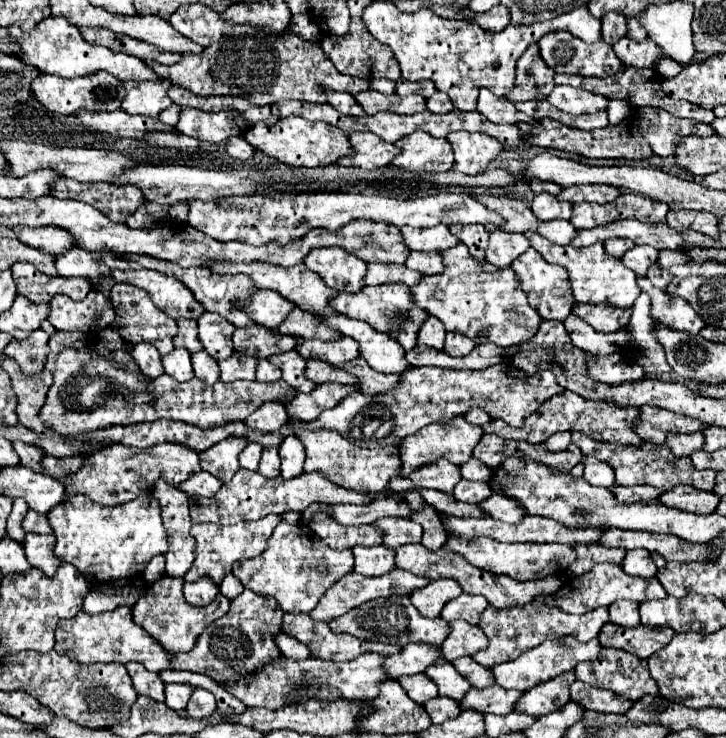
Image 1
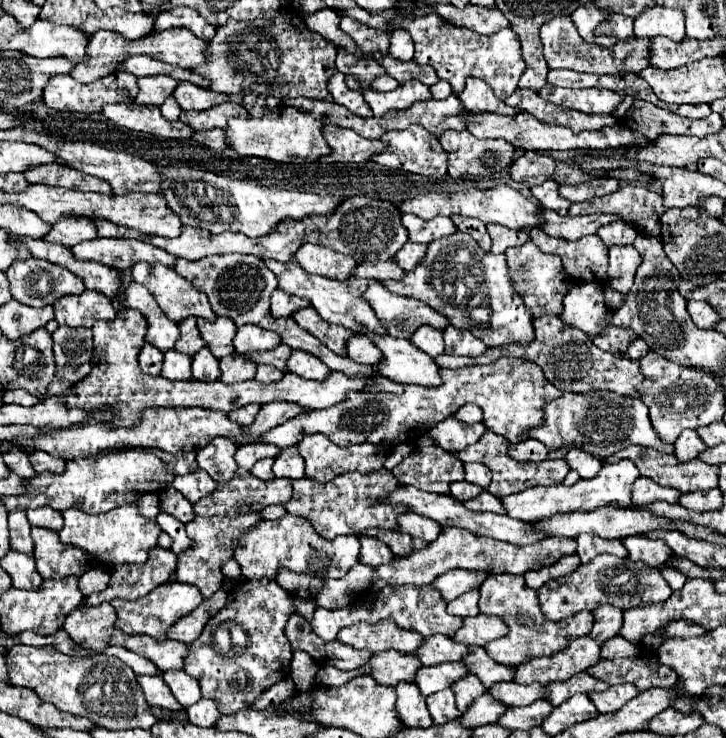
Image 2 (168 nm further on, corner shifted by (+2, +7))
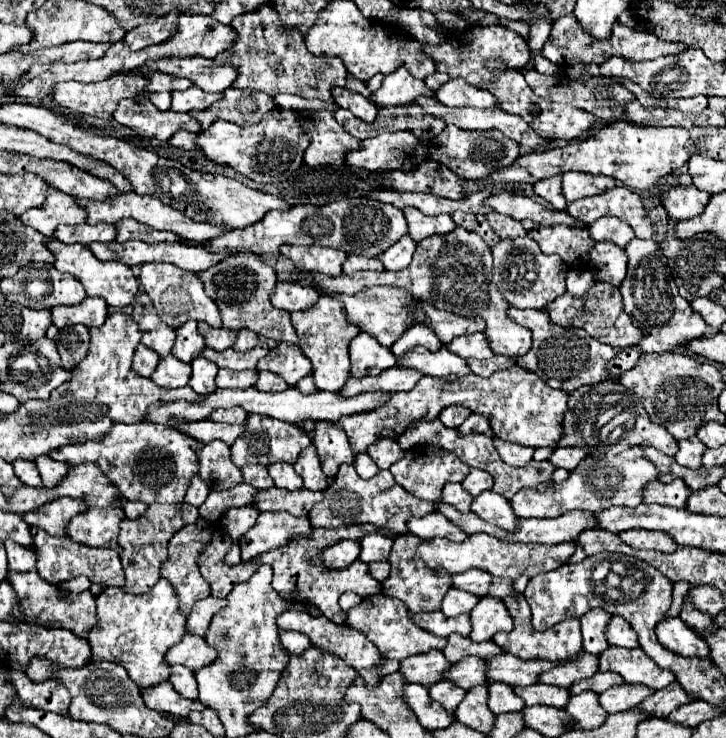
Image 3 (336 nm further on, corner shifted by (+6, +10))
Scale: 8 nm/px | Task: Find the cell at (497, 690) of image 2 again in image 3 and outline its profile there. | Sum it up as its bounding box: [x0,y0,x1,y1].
[515,684,569,708]

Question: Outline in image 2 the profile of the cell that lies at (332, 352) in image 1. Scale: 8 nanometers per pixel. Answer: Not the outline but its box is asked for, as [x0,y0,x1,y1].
[347,333,381,365]

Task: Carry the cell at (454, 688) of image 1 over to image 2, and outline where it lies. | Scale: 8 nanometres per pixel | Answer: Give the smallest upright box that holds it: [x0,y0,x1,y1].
[451,673,485,713]

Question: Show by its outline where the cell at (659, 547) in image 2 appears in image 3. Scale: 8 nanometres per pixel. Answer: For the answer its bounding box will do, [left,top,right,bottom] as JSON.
[619,528,677,552]

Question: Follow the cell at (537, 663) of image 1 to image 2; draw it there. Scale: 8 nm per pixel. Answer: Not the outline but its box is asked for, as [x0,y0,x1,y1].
[515,635,599,685]

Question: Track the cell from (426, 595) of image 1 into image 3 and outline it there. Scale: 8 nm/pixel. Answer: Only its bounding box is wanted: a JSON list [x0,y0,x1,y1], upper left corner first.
[453,570,493,598]

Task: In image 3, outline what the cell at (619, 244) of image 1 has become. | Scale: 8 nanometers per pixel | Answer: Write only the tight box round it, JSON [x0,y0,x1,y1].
[589,216,635,248]

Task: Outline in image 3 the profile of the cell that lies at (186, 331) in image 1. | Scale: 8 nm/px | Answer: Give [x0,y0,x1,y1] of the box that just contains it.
[171,320,205,362]

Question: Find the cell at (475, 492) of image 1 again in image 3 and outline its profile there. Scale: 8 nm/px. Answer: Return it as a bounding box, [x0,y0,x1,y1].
[441,484,473,512]

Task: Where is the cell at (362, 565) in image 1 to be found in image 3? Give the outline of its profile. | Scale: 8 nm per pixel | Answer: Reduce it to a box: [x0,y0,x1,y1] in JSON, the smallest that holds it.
[361,532,393,564]

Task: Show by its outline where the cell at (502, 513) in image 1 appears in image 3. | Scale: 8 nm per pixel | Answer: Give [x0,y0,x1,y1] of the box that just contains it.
[511,448,659,518]

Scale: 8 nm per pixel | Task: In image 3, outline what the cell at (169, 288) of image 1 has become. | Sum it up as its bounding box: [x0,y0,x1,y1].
[139,264,221,328]

